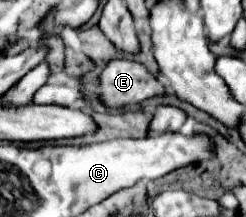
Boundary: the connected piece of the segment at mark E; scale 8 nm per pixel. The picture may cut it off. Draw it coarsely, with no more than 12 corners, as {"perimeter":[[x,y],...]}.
{"perimeter":[[113,60],[97,92],[121,108],[167,90],[145,66]]}

